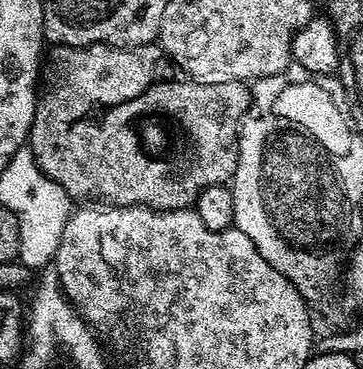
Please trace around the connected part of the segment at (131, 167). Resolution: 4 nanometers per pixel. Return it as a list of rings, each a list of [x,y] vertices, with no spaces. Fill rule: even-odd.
[[[92,43],[89,47],[53,45],[48,48],[39,71],[37,108],[29,130],[27,150],[35,157],[41,172],[60,185],[69,194],[70,200],[100,201],[114,207],[150,207],[152,211],[184,211],[196,204],[203,189],[216,183],[228,184],[232,180],[237,168],[237,133],[241,118],[249,107],[250,88],[236,79],[223,79],[219,83],[198,83],[195,79],[180,77],[181,79],[165,79],[161,83],[161,78],[165,75],[164,62],[166,63],[163,52],[157,45],[113,47],[110,43]]]

